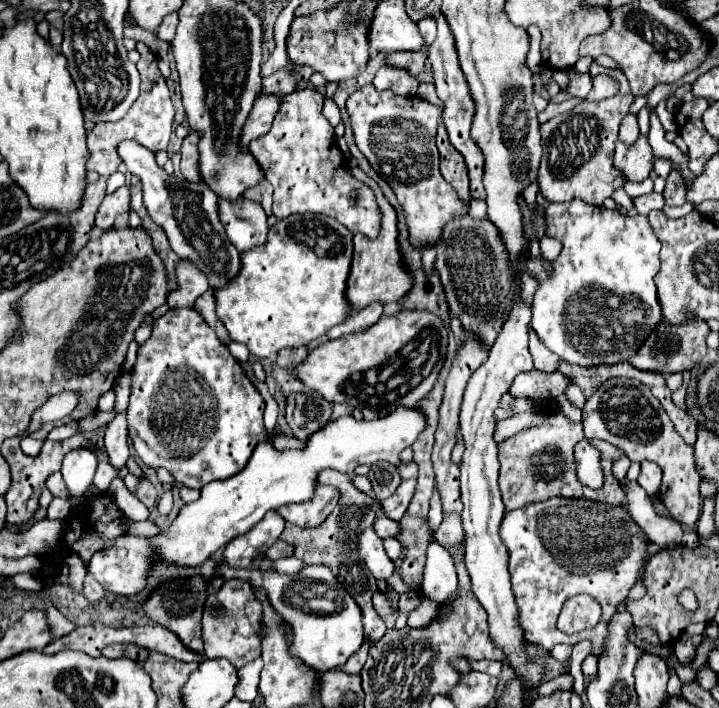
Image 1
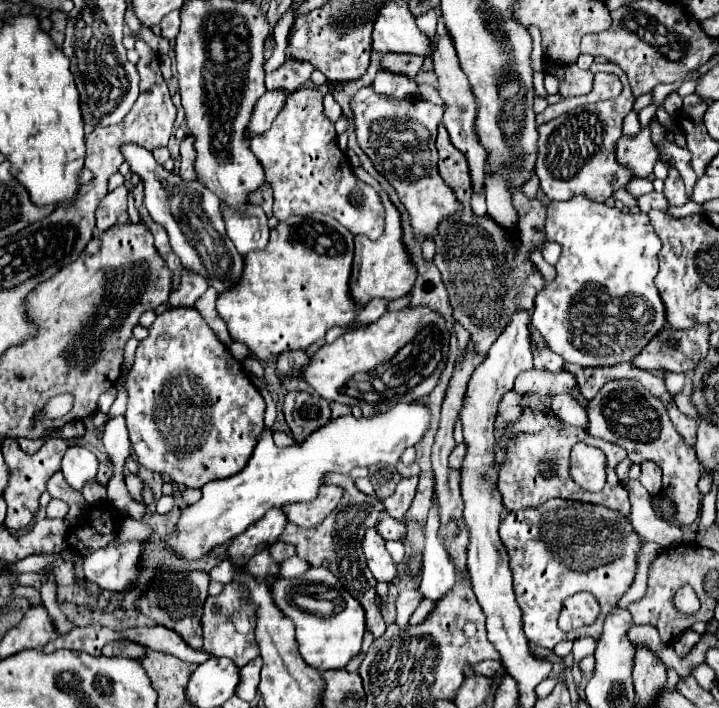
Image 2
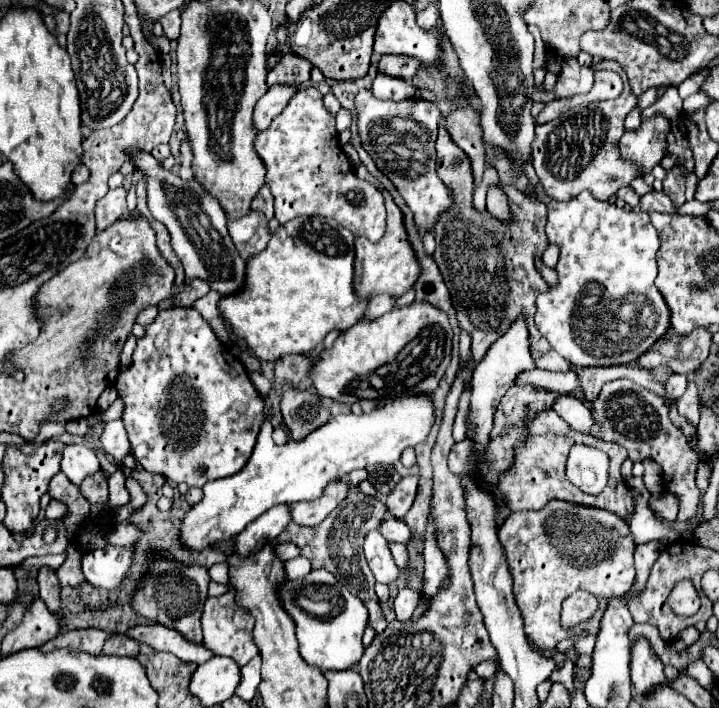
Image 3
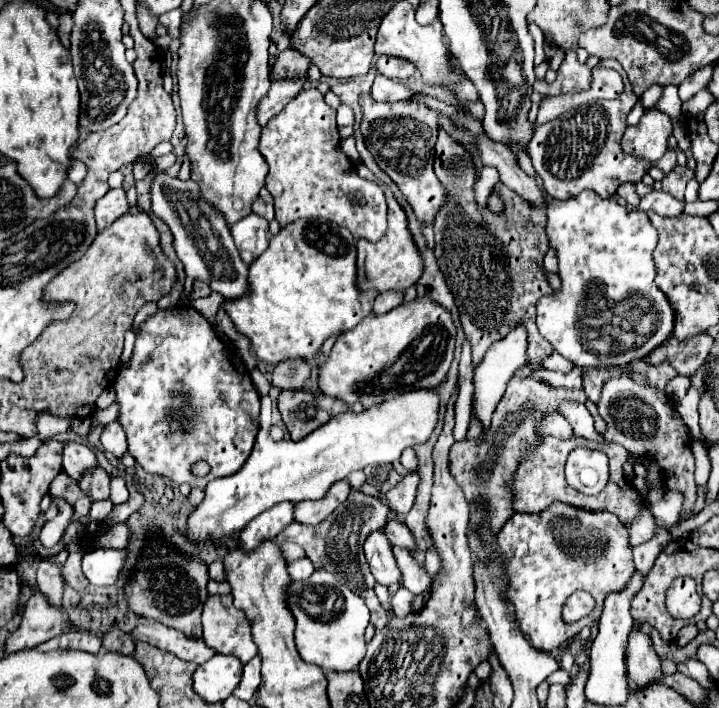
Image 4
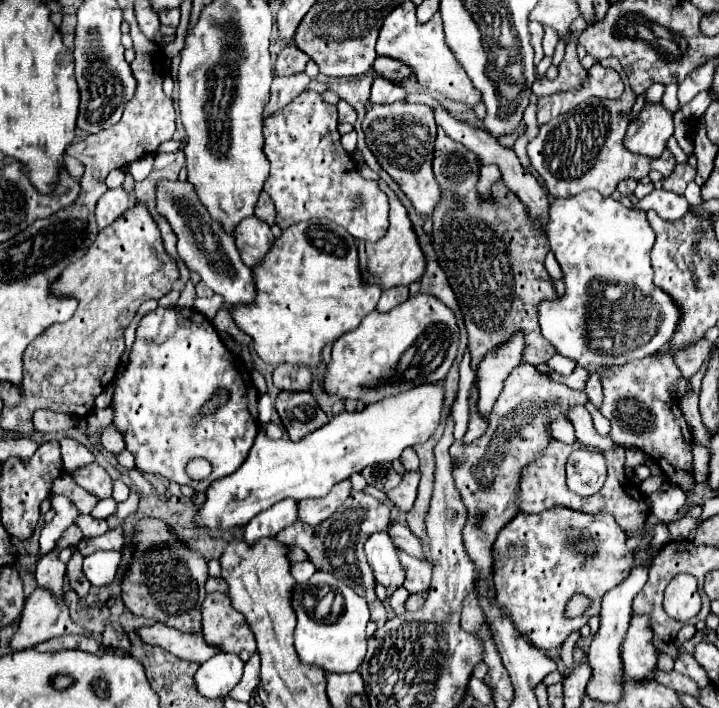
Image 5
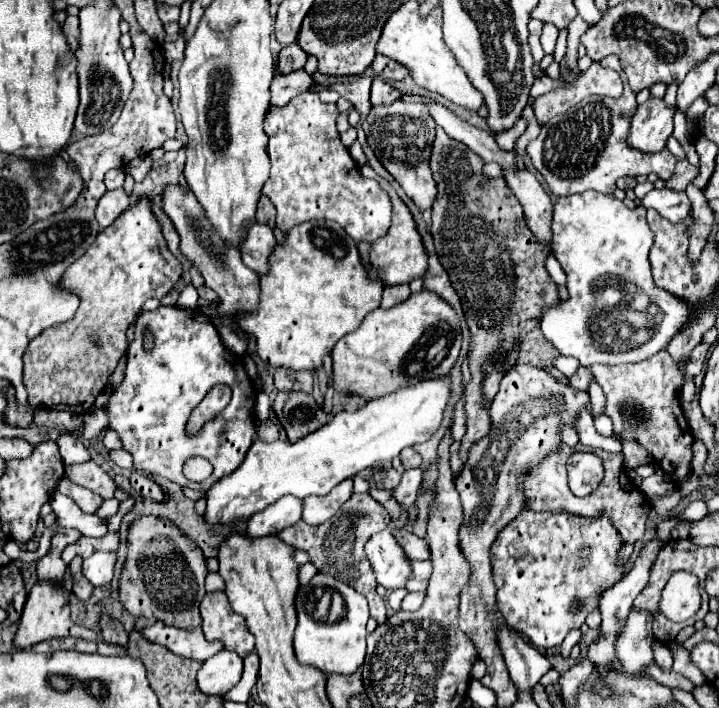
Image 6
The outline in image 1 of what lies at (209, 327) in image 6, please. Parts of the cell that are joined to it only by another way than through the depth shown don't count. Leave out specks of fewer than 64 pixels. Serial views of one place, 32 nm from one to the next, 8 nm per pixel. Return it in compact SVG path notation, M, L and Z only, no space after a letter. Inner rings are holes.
M172 308L152 324L152 336L140 344L138 358L130 374L128 434L140 462L152 470L166 468L178 484L202 488L212 480L238 474L262 440L264 400L246 376L242 364L216 338L214 330L194 308Z

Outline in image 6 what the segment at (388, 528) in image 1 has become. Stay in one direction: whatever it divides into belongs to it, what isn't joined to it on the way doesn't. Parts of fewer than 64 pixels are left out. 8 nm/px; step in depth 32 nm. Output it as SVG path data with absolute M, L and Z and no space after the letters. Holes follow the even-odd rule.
M402 528L402 530L398 532L398 536L400 536L400 544L404 546L406 554L408 554L412 560L430 560L430 550L428 550L428 546L426 546L426 544L428 544L426 540L414 536L414 534L408 532L406 528Z

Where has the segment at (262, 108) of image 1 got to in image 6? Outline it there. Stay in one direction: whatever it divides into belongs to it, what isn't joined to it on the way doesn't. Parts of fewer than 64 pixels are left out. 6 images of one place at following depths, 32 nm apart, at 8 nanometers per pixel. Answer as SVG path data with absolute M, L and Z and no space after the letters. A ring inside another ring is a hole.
M296 70L290 74L276 74L272 80L272 104L274 106L284 106L292 100L292 96L298 96L314 84L314 78L308 76L304 70Z

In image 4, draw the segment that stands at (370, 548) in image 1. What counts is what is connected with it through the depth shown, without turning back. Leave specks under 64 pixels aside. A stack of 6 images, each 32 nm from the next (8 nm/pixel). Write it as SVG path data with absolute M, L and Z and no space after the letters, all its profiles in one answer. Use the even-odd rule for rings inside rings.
M378 530L366 538L364 552L366 552L366 560L368 560L370 570L372 570L378 584L392 586L392 584L402 582L402 572L396 564L392 544L382 530Z

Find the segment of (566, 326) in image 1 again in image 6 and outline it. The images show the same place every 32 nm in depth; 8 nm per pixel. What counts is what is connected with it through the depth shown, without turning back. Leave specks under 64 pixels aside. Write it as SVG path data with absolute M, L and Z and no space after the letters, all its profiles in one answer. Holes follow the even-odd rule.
M594 190L564 196L554 204L552 232L552 250L568 276L570 298L560 302L560 306L544 310L542 334L562 356L574 356L588 368L592 364L636 364L664 350L670 340L694 320L698 310L692 304L654 284L648 262L654 234L646 222L646 208L628 208L616 196L604 196Z

